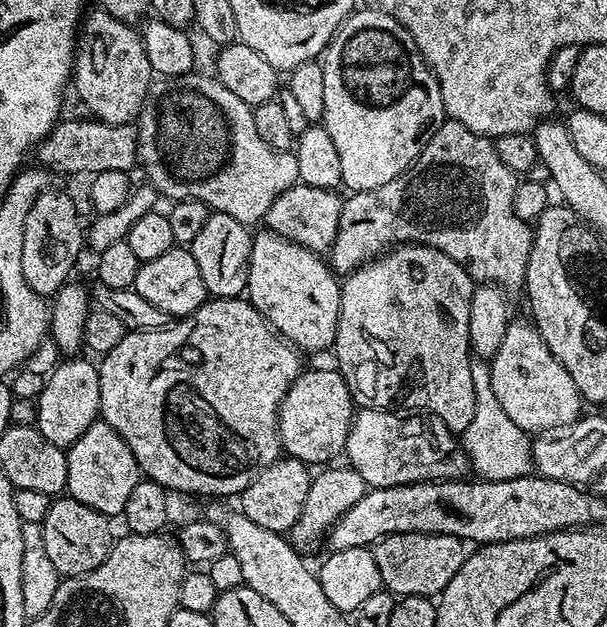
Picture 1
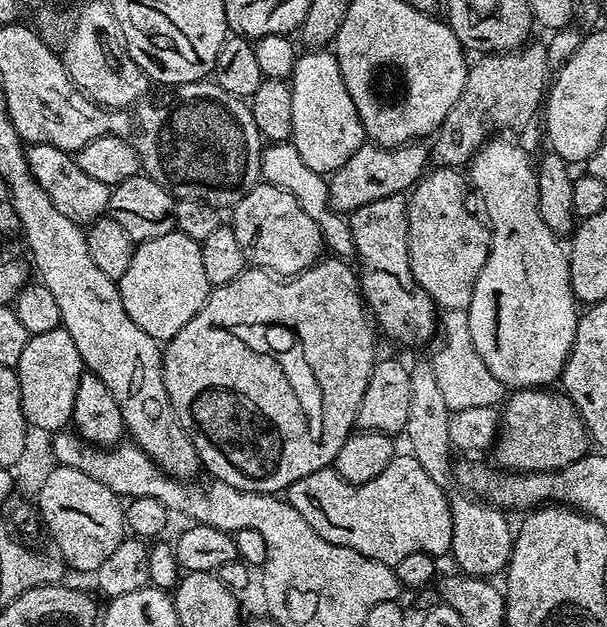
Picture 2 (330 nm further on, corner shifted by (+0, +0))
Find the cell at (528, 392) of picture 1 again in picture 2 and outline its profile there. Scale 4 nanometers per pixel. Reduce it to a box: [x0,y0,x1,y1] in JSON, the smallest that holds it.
[466,138,578,390]

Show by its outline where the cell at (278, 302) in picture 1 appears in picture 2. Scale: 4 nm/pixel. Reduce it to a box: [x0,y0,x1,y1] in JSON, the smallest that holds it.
[230,183,325,278]

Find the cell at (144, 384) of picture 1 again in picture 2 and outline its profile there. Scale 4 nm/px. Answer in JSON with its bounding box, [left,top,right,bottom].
[162,258,378,494]

